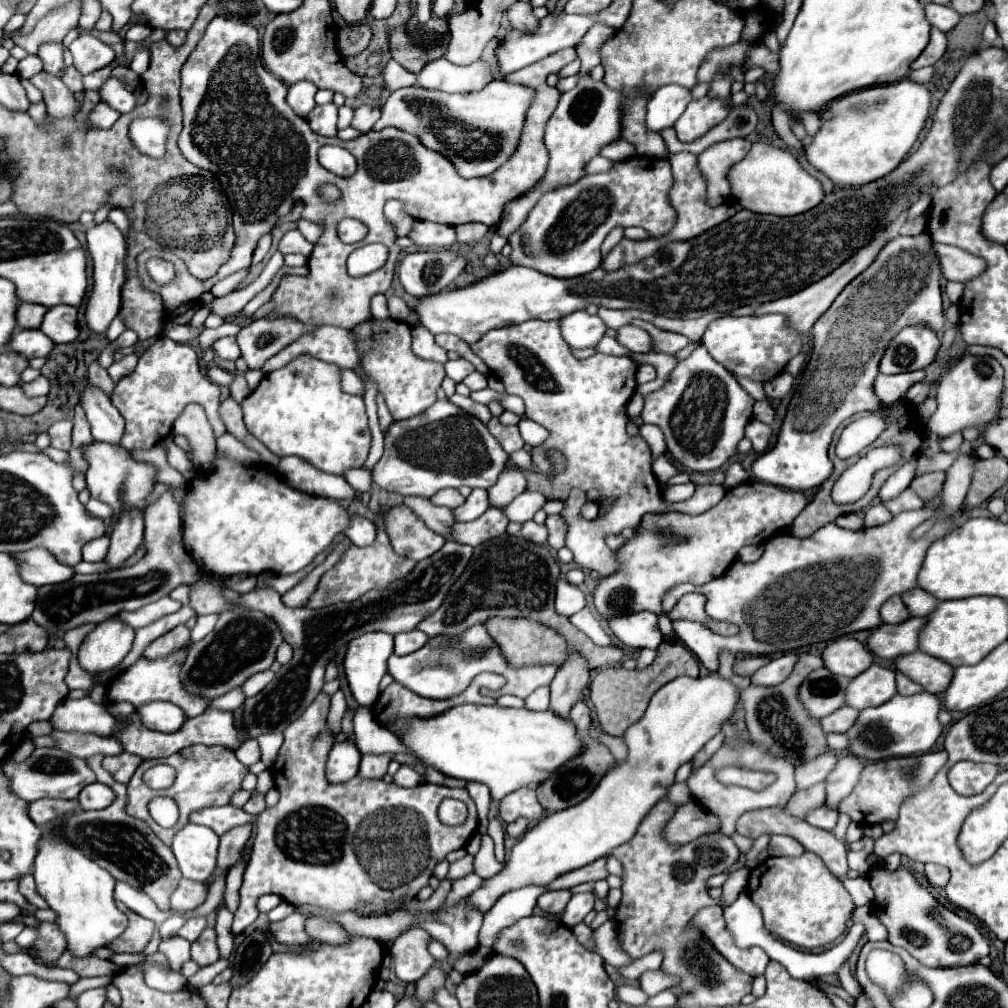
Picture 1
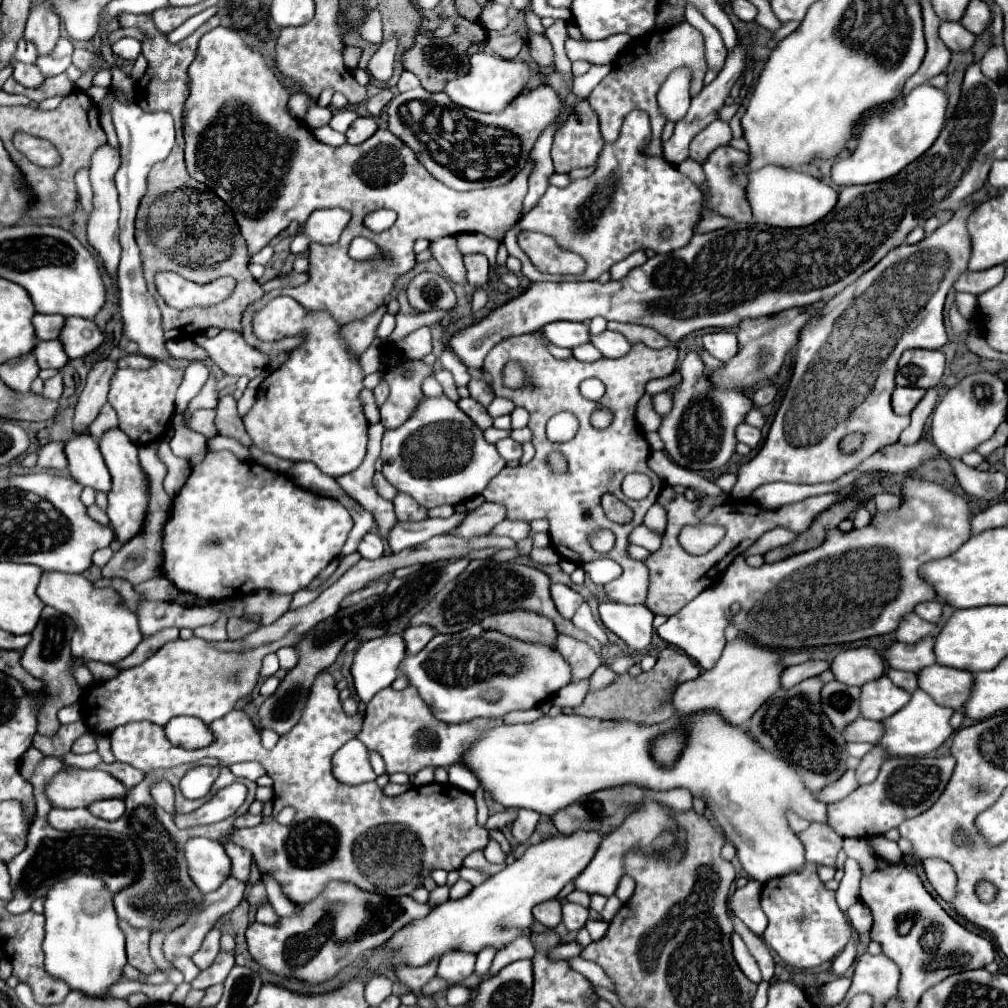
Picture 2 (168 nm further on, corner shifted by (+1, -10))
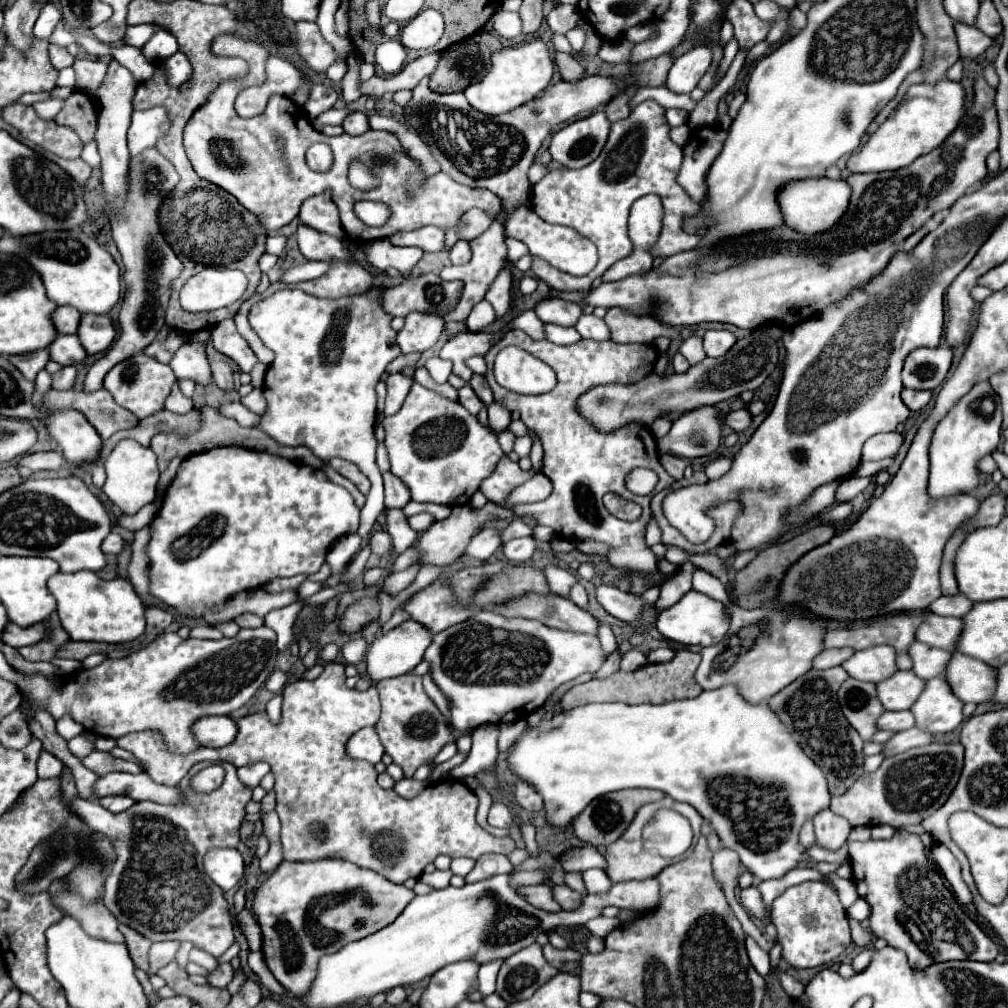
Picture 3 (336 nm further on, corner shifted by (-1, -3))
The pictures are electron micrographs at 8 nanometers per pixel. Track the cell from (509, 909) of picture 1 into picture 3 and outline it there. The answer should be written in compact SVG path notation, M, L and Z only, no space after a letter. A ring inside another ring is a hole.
M494 959L494 961L488 961L488 963L482 963L482 965L480 965L480 971L478 971L478 991L480 991L484 997L494 993L496 975L498 975L500 965L502 965L500 959Z

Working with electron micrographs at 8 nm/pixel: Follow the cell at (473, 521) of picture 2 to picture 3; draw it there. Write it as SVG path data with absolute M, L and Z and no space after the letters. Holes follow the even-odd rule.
M486 503L482 509L472 509L468 505L454 505L452 507L452 515L442 519L442 521L436 521L426 533L420 535L420 539L416 541L416 547L424 553L422 557L422 563L432 563L432 565L448 565L448 563L454 563L460 555L464 555L468 543L472 541L472 537L482 529L482 525L486 521L498 521L498 519L510 519L512 515L496 505L496 503Z

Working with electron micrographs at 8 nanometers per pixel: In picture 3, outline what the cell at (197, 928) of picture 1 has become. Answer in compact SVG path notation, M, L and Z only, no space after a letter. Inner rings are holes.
M160 941L150 947L150 971L148 975L154 975L160 967L174 961L176 953L180 949L180 941Z

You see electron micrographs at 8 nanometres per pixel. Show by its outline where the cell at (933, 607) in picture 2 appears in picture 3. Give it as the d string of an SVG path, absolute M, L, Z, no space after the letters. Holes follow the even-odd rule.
M962 593L954 595L954 597L938 597L938 601L934 601L928 609L936 615L946 615L946 617L962 617L966 615L966 611L970 611L974 603L970 603Z

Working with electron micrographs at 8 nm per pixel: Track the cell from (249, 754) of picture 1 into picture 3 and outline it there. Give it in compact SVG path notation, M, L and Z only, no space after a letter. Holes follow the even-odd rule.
M260 761L260 763L252 763L252 765L240 767L238 769L238 777L240 777L240 781L244 781L244 785L252 785L252 789L254 789L254 787L258 787L258 783L262 781L262 777L268 771L270 771L270 765Z

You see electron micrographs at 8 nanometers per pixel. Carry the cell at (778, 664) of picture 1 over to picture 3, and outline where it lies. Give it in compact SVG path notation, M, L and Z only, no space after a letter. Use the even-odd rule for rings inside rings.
M826 649L822 653L818 653L818 657L814 657L812 661L812 669L830 669L840 665L842 661L846 661L850 655L854 653L854 649Z

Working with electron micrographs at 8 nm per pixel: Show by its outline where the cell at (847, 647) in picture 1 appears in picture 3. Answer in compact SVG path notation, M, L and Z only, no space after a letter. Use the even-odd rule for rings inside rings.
M876 645L856 651L850 659L842 663L846 673L858 681L880 683L882 679L896 673L894 649L890 645Z

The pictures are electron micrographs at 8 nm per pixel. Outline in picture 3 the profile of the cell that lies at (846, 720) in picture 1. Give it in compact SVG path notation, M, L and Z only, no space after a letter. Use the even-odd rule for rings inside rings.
M884 711L878 717L876 727L884 729L884 731L904 731L904 729L914 727L914 715L910 711L898 711L898 713Z

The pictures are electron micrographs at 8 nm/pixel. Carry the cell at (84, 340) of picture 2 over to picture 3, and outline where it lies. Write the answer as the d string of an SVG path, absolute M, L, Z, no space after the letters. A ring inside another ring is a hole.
M82 315L76 335L86 353L94 355L110 347L116 337L116 329L106 315Z

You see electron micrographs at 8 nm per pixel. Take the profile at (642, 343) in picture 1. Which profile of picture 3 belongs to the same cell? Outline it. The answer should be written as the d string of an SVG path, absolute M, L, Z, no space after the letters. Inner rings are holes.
M582 315L578 319L576 331L584 339L594 339L594 341L610 341L610 329L604 323L604 319L598 319L596 315Z

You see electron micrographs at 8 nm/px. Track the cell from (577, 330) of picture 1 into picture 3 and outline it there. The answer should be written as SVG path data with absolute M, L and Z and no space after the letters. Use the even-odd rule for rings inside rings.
M540 301L534 311L544 323L560 327L574 327L582 315L582 309L578 305L570 305L568 301Z

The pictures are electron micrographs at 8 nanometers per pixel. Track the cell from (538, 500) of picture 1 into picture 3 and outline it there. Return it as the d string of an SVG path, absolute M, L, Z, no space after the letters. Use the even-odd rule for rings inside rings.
M482 529L468 545L468 555L476 559L490 559L500 549L498 529Z

